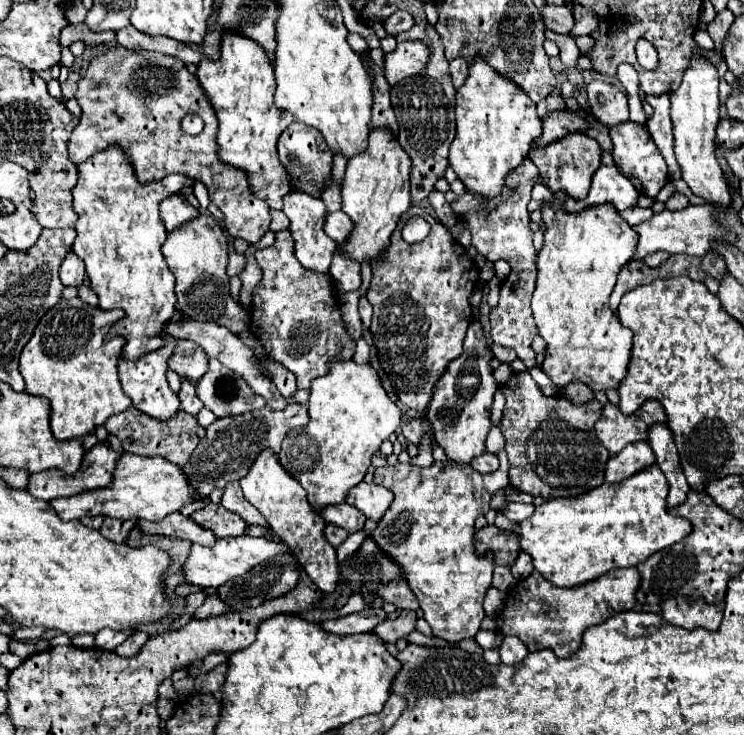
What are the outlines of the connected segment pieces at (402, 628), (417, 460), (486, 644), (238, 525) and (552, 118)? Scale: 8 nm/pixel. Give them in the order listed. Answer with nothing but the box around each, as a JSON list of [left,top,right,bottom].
[[373,610,417,644],[411,436,433,466],[476,630,503,649],[191,502,247,538],[533,110,591,146]]

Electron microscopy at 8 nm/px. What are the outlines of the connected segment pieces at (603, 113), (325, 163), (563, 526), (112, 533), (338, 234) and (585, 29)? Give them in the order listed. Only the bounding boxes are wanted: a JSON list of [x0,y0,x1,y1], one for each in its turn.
[[585,80,629,128],[279,122,333,196],[494,464,691,588],[101,518,135,542],[323,212,353,242],[573,2,597,36]]

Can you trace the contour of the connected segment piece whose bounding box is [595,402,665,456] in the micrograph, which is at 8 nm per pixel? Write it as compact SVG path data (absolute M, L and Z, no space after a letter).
M611 402L603 406L603 414L595 424L597 438L611 452L611 456L619 454L627 444L647 440L649 426L665 424L665 410L657 402L645 402L633 416L625 416Z

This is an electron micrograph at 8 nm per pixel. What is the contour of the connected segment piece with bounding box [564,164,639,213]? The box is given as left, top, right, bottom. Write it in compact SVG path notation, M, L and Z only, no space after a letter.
M601 166L595 174L593 174L593 182L591 182L591 190L587 194L585 200L576 201L568 198L564 203L564 210L570 213L577 213L591 206L599 206L599 204L611 204L615 206L615 210L627 210L627 208L635 208L639 194L633 188L633 184L615 168L615 166Z

